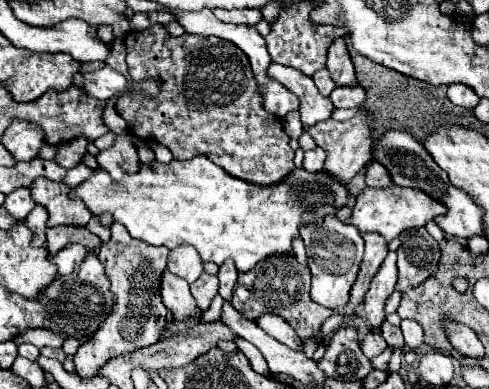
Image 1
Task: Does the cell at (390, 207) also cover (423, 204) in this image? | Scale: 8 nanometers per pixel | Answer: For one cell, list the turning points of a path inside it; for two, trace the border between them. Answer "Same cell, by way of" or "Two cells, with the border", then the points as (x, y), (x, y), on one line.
Same cell, by way of (404, 210)

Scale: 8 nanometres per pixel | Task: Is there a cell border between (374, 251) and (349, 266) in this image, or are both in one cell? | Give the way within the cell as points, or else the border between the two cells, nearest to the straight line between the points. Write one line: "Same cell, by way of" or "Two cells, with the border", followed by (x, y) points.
Two cells, with the border (332, 310), (343, 308), (347, 305), (347, 301), (349, 301), (351, 287), (355, 284), (364, 255), (364, 239), (362, 234)

